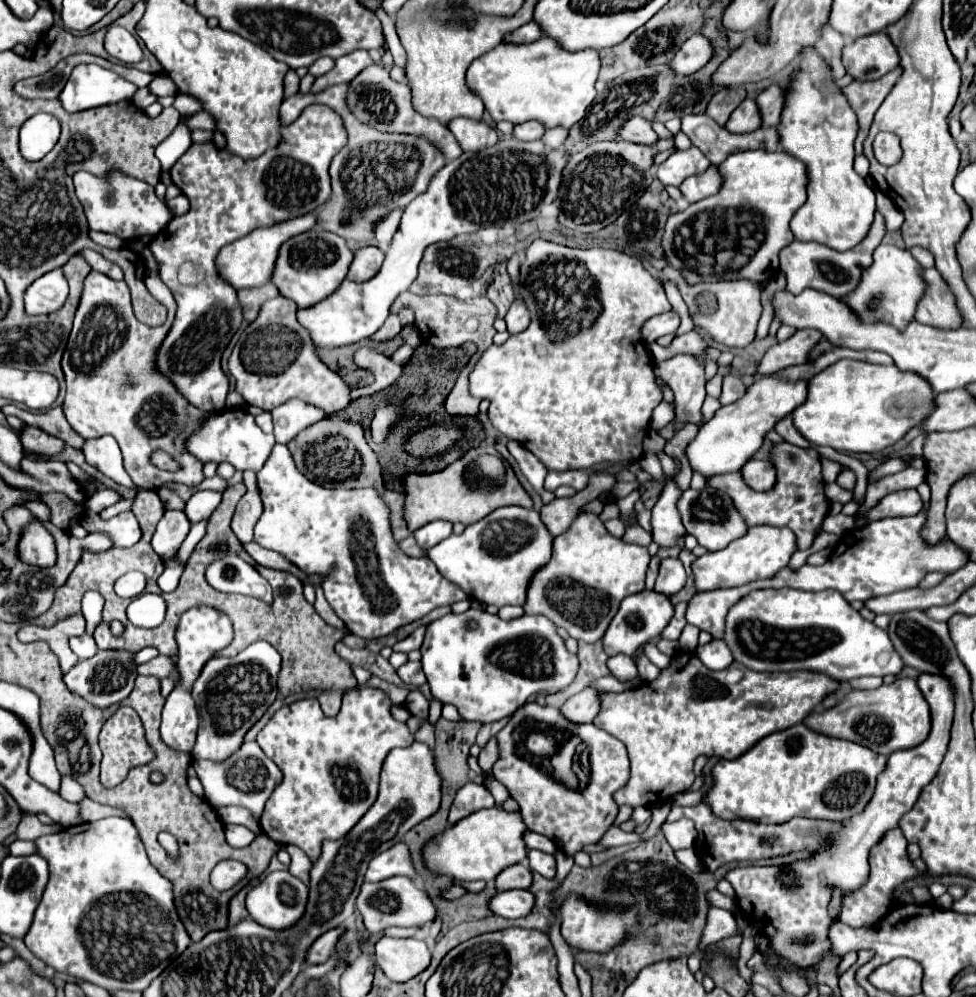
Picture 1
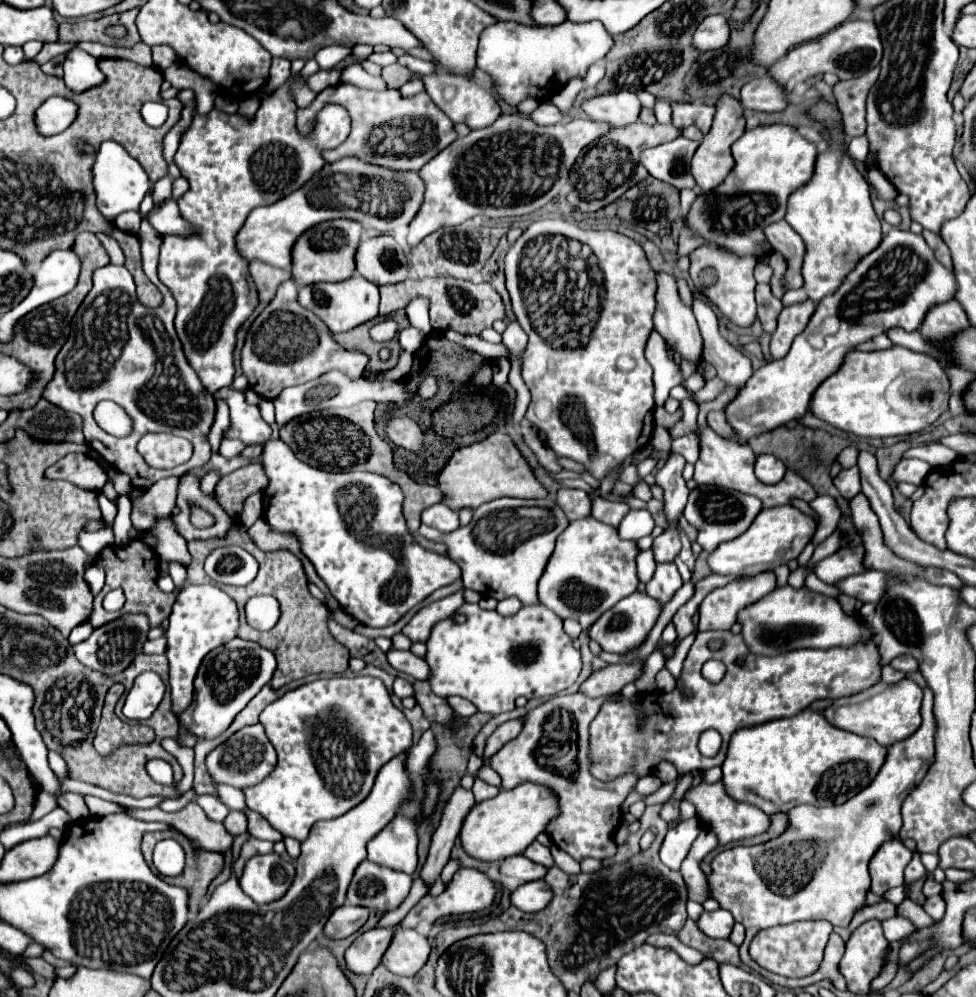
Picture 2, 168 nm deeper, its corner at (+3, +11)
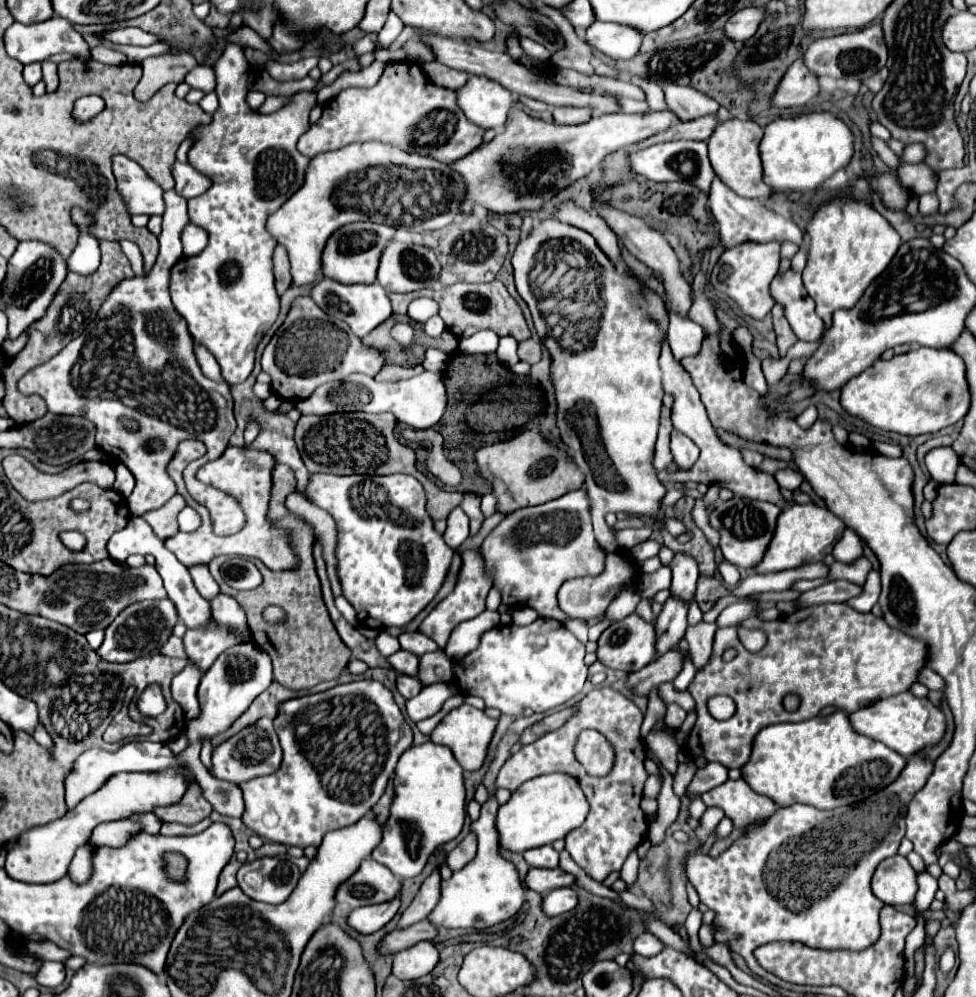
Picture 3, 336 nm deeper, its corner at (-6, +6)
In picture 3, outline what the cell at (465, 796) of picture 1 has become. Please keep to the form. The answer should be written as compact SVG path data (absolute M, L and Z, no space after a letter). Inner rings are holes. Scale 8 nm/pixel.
M433 871L431 877L425 879L425 883L421 885L417 897L413 899L413 903L401 913L401 919L399 919L399 925L397 929L405 929L417 921L423 921L427 919L427 915L433 911L433 907L437 905L439 901L439 883L441 883L441 877L439 877L439 871Z

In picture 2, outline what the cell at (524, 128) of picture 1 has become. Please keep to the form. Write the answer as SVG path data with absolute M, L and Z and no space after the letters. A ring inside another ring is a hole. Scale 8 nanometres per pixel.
M542 100L540 102L540 106L532 112L532 114L528 114L530 116L530 120L534 120L536 124L540 124L540 126L550 126L550 124L558 124L564 116L560 114L560 110L552 104L552 102L548 102L548 100Z

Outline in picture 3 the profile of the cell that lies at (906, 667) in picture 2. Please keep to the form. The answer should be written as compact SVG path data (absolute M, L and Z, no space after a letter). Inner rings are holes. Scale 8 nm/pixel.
M925 667L921 673L919 673L919 683L923 683L927 689L931 691L943 691L945 689L945 681L929 667Z

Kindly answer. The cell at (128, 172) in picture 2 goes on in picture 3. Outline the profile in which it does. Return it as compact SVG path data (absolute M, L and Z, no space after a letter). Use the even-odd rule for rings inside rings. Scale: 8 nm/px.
M125 155L113 157L113 173L117 177L119 193L123 195L131 215L163 215L163 189L147 177L147 173Z

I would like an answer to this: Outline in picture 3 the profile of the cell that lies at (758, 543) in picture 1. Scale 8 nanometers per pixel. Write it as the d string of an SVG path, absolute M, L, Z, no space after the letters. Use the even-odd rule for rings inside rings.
M815 503L797 505L783 509L777 521L777 529L773 535L773 541L763 557L763 561L753 569L753 573L769 573L769 571L783 571L801 567L807 561L823 561L823 557L829 553L829 549L835 545L835 541L843 535L845 523L837 519L829 509L819 507Z

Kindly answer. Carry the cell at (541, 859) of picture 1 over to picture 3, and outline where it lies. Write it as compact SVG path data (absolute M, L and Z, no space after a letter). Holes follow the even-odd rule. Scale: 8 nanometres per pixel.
M543 845L539 849L527 849L523 857L531 867L557 867L559 863L559 853L551 845Z

